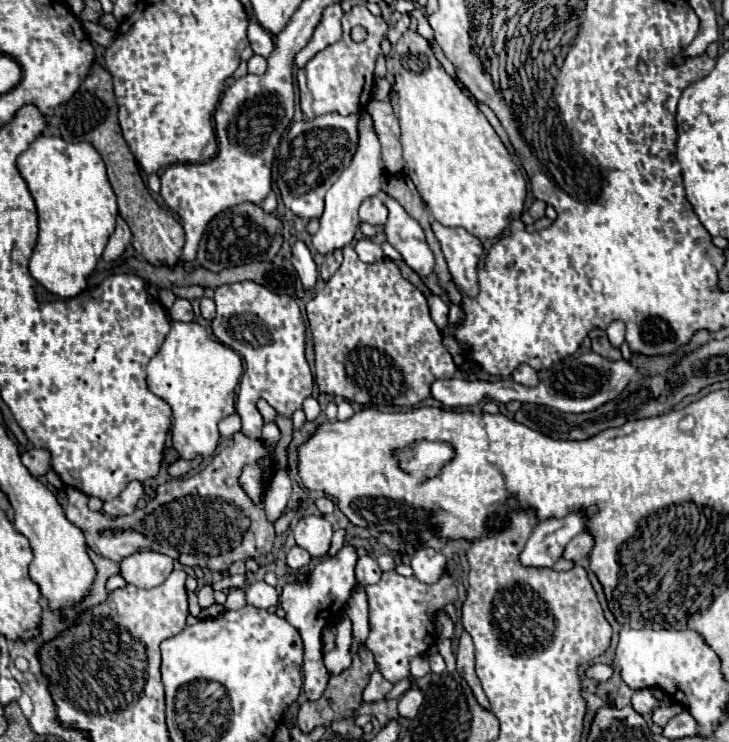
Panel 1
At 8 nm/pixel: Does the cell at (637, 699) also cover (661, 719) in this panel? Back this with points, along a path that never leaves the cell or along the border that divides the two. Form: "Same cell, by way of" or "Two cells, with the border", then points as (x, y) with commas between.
Two cells, with the border (652, 712), (656, 708), (667, 708), (671, 705), (671, 702)

